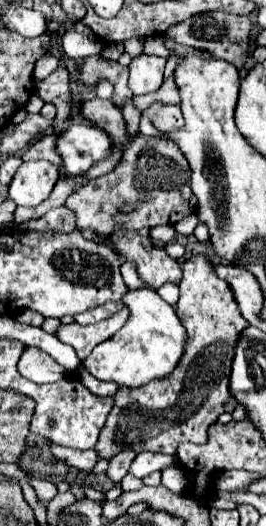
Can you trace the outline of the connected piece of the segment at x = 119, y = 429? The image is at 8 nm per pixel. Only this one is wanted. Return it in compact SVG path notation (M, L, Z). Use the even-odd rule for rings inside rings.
M197 254L191 260L183 264L183 280L179 284L181 296L175 306L175 312L187 330L187 344L183 350L181 360L177 362L175 370L167 378L153 380L141 388L119 388L113 396L113 408L105 420L105 426L101 428L99 440L95 444L95 452L99 460L111 460L115 454L123 450L133 452L161 452L161 454L175 454L177 444L181 442L193 442L193 444L205 444L207 442L207 428L219 418L223 412L233 412L235 398L229 392L229 376L231 376L231 362L235 356L235 346L241 336L241 332L247 328L247 322L243 322L243 316L239 314L239 308L235 306L235 298L231 298L231 290L227 290L227 282L223 282L215 270L211 270L211 262Z

